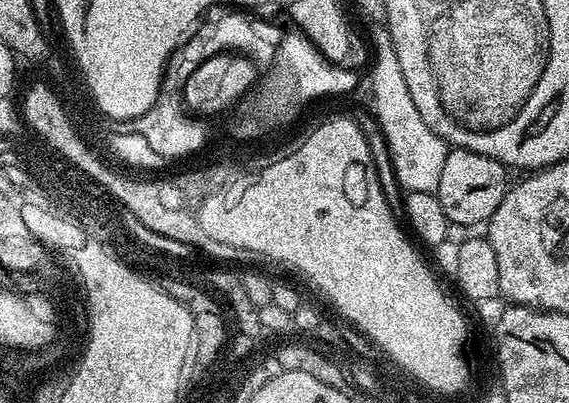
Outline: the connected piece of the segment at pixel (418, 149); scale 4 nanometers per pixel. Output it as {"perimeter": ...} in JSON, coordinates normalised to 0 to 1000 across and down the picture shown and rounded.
{"perimeter":[[[671,84],[657,109],[654,169],[654,278],[661,285],[661,308],[675,335],[675,357],[682,365],[682,387],[689,395],[689,427],[712,479],[764,476],[777,442],[777,412],[784,402],[791,367],[780,347],[756,323],[756,313],[735,283],[724,258],[724,238],[710,208],[703,181],[703,159],[696,151],[694,114],[682,84]]]}

